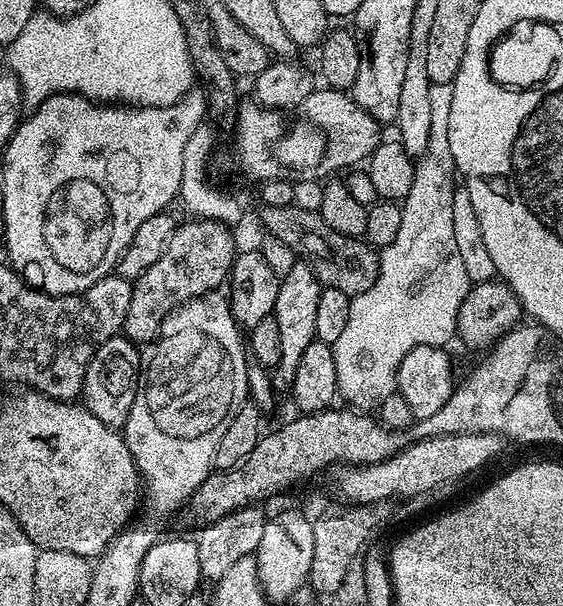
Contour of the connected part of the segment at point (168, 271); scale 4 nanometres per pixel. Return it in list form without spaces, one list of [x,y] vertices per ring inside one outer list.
[[[210,219],[190,222],[183,222],[174,230],[164,257],[148,265],[146,272],[133,280],[132,301],[128,303],[128,317],[124,319],[122,331],[136,345],[153,343],[162,322],[173,311],[197,295],[219,290],[229,280],[236,254],[231,228]]]

